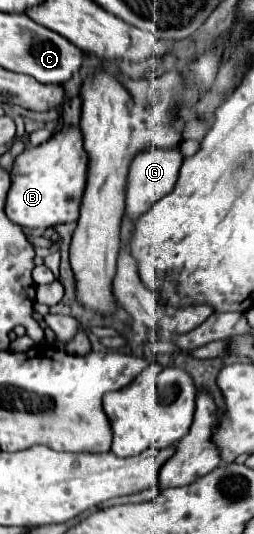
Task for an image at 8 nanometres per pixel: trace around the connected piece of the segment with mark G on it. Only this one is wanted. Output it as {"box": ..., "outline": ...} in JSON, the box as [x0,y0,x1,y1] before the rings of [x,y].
{"box":[124,148,182,220],"outline":[[[150,148],[134,158],[134,164],[130,164],[130,184],[126,184],[126,212],[124,216],[130,216],[130,220],[138,220],[144,212],[148,212],[162,196],[166,196],[178,178],[180,166],[182,166],[182,154],[176,148]]]}

